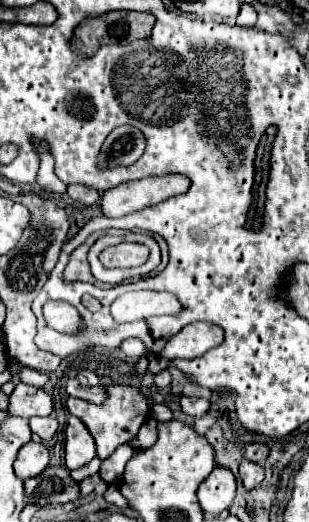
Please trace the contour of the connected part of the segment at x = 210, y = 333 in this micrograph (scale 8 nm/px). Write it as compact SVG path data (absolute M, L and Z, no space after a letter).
M197 322L185 326L179 334L167 342L167 348L163 350L163 356L153 356L148 354L149 370L157 374L167 366L171 358L197 358L203 356L207 350L219 346L223 342L223 330L219 326L207 324L207 322Z

